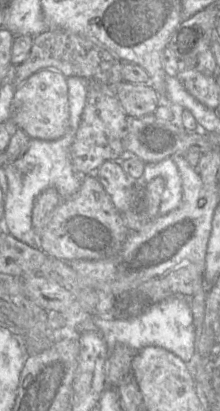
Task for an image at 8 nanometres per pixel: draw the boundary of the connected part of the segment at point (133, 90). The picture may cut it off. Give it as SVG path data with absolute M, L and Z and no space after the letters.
M123 81L116 95L130 119L153 114L159 106L157 92L150 84L133 84Z

